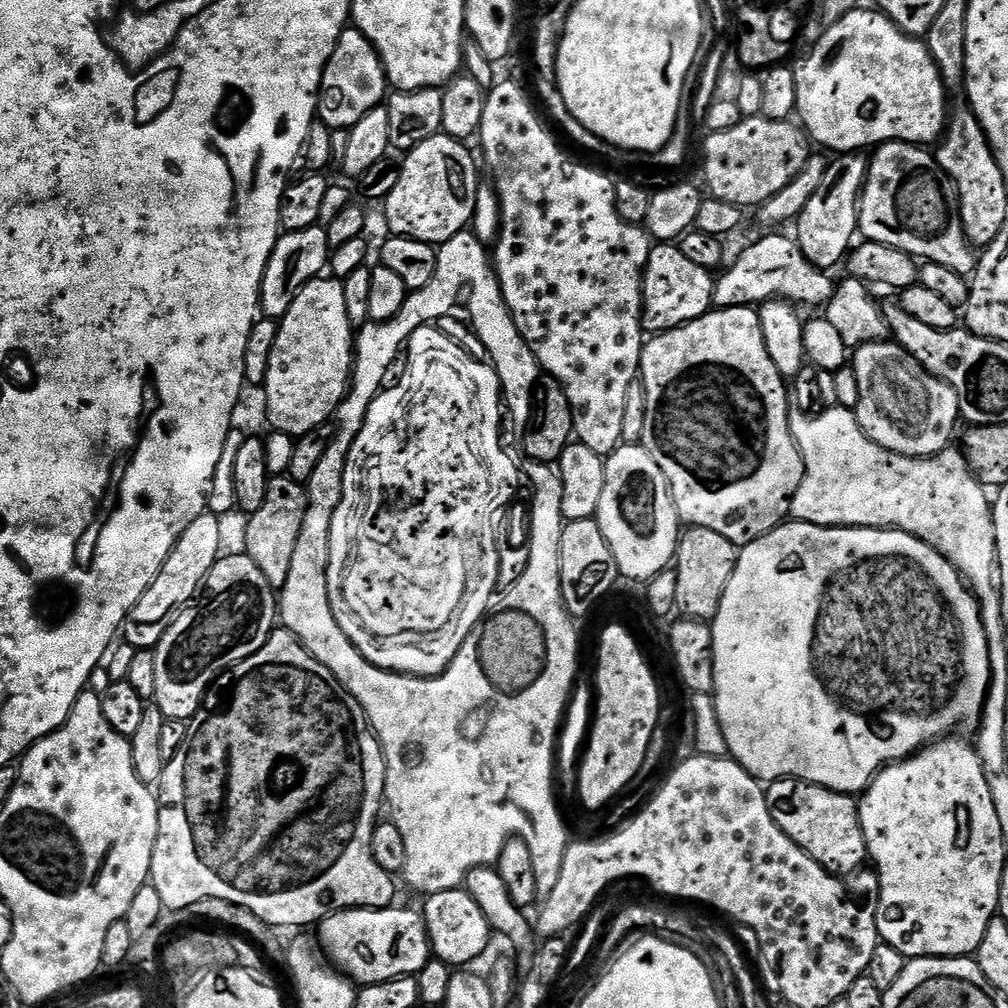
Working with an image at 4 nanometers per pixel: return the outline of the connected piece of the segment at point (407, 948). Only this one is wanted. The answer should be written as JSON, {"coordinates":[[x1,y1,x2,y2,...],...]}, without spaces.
{"coordinates":[[399,906,390,908,346,908,343,912,334,912,331,916,327,916,326,919,321,920,318,925,318,931,320,931,320,936,318,935,319,947,322,949,323,955,330,961,332,967,360,986,373,984,374,982,390,982,399,976,416,976,424,969,426,962,433,959,432,943,428,941,426,922,423,915,417,909,415,912,412,908,399,908]]}

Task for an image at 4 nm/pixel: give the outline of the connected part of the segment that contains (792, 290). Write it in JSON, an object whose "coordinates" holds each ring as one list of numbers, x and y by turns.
{"coordinates":[[764,236,764,256,754,256,748,251,734,263,727,265,715,277,716,285,712,302,716,308,747,308,759,306,768,300,788,300,796,306,802,304,827,305,832,296,834,280,831,280,825,269,814,266,802,254,800,247,796,245,795,239,788,236]]}

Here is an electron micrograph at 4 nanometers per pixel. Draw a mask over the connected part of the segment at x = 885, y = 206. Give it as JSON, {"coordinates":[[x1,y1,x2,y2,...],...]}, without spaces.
{"coordinates":[[887,140,871,153,867,161,867,176,859,197,858,232,865,241,884,243,888,247,908,252,912,257,948,267,965,278,971,277,976,270,978,256,964,233,956,183,940,169,935,155,919,144]]}

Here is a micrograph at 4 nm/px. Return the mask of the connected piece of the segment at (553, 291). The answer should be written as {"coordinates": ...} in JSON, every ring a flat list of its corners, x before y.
{"coordinates":[[508,80,505,84,497,83,487,93,486,110,482,114,482,126,478,133,480,148,484,151,484,160,492,171,494,187,500,197,500,235,494,245,494,267,500,289,504,295,506,306,514,318,514,326,518,326,518,334,526,338,534,358,540,363,541,369,547,375,554,377,566,390,566,398,572,411,572,431,579,443,590,446,594,454,609,457,620,447,622,434,622,418,626,418,626,390,630,390,630,382,638,378,640,371,640,356,644,353,646,333,644,330,644,267,648,264,648,255,654,247,647,231,639,224,628,224,619,216,616,205,616,185,613,178,596,168,587,168,576,160,571,160,562,149,556,145,556,140,544,129,542,121,536,117,530,101,524,97,524,92]]}

